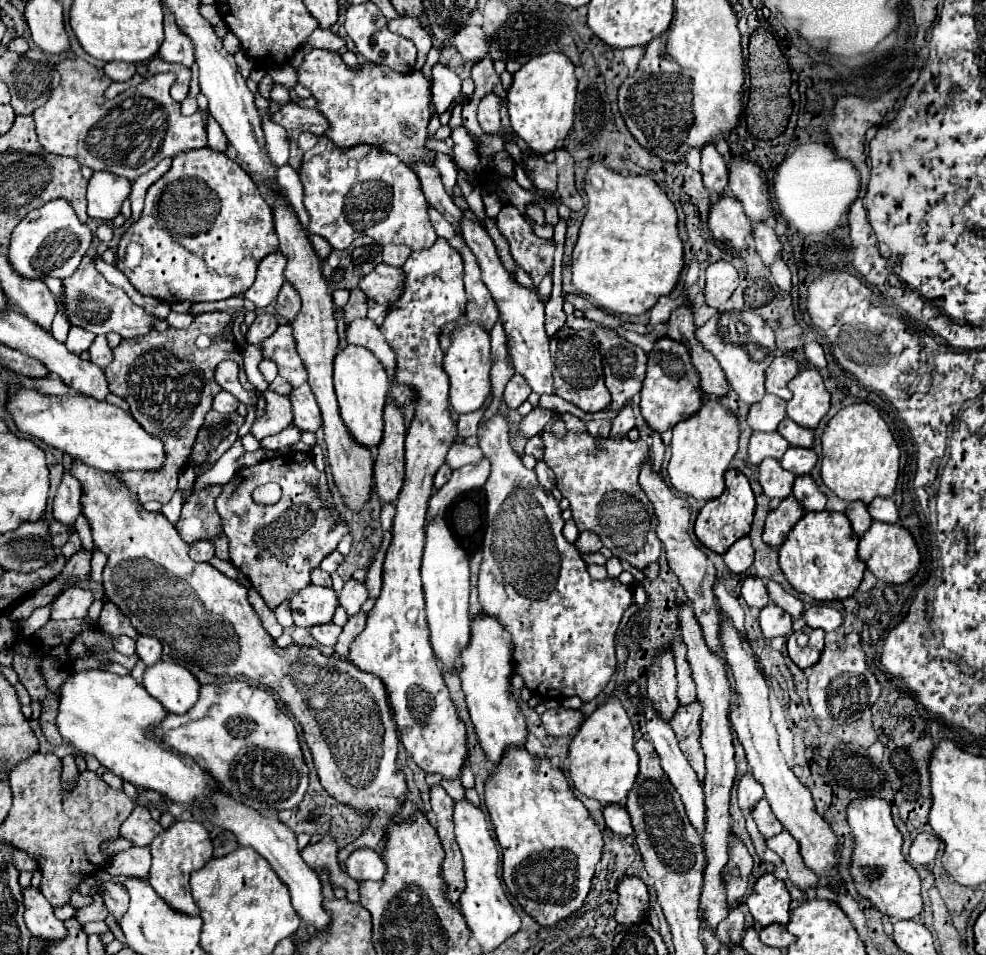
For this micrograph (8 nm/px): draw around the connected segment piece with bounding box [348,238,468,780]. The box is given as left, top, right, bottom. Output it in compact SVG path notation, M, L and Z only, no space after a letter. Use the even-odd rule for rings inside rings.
M442 238L426 250L412 252L402 268L406 276L404 292L394 302L396 310L388 312L380 330L396 352L396 384L404 382L414 386L418 404L416 416L406 434L406 480L396 498L392 542L384 560L382 594L368 614L364 632L354 640L348 660L356 668L376 674L384 682L402 744L412 754L412 760L430 774L438 772L442 778L454 780L460 778L468 760L466 726L456 714L438 660L428 642L420 558L434 474L444 464L446 452L456 436L456 424L448 410L448 376L442 368L444 354L438 344L438 334L444 324L458 322L464 316L464 268L458 252Z

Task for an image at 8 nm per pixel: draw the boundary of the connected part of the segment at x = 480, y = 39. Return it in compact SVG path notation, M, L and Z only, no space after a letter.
M474 24L462 26L460 32L456 32L452 36L452 40L454 40L458 52L462 54L462 58L468 62L480 62L490 52L486 34L482 32L480 26L474 26Z

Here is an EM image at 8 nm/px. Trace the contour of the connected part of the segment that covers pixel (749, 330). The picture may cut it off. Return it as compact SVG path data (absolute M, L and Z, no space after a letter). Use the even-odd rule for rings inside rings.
M730 310L730 312L716 312L702 328L696 330L696 338L702 346L714 354L718 364L722 366L730 388L738 394L738 398L746 404L754 404L762 400L766 394L764 390L764 370L774 360L774 332L762 320L762 316L750 310Z

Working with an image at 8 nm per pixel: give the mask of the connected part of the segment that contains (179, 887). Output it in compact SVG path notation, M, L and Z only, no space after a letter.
M180 820L180 822L174 822L170 828L166 828L162 834L158 834L152 840L150 852L152 852L152 866L150 866L148 882L152 884L152 888L178 912L198 916L200 910L190 894L188 878L190 878L190 872L200 870L212 858L210 832L200 822Z

